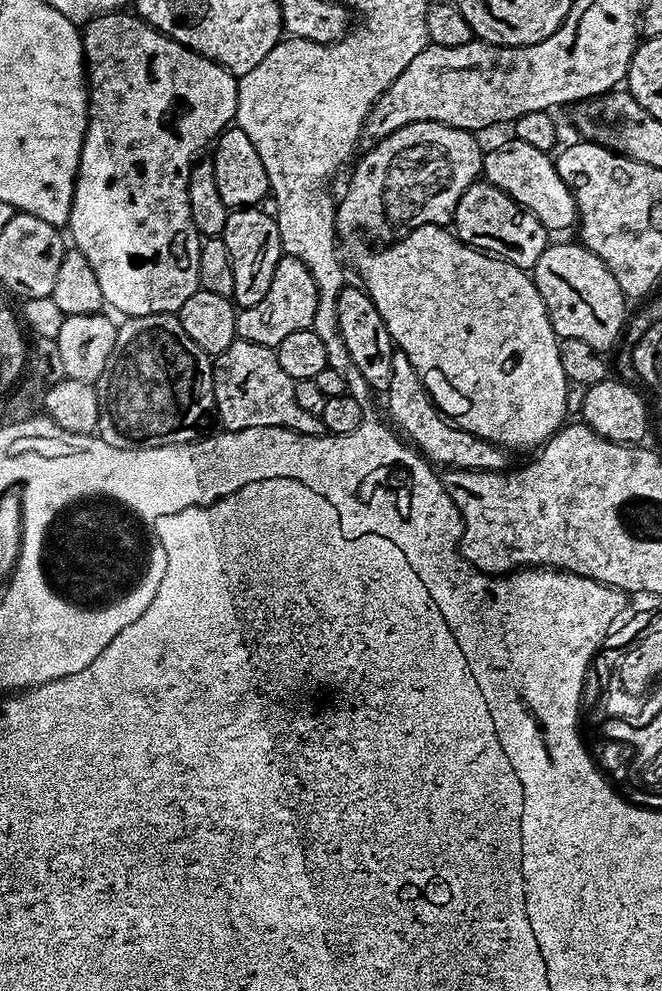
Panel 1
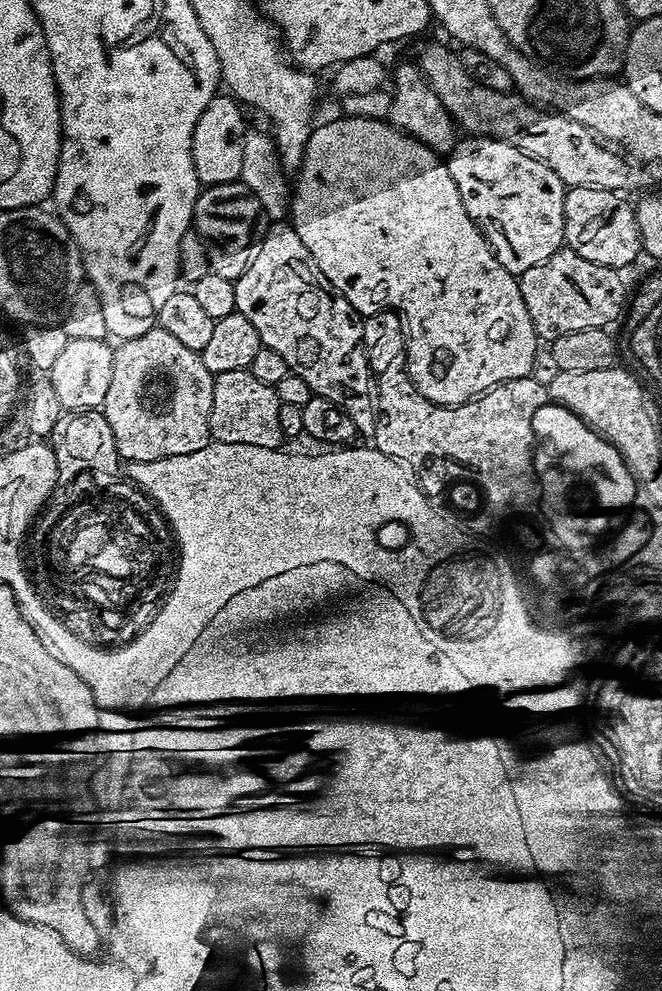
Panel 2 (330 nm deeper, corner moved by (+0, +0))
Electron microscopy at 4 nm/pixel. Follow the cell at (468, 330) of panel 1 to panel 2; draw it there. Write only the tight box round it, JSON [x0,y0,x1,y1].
[290,116,538,404]

